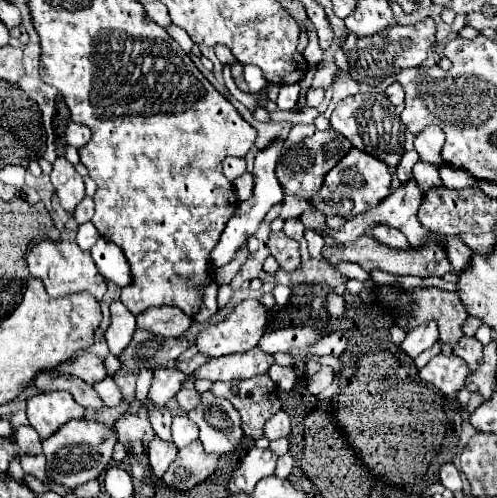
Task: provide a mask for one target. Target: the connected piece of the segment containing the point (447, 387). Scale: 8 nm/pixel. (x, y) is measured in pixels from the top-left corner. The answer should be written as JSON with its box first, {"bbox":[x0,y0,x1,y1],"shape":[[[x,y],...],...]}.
{"bbox":[419,355,469,395],"shape":[[[437,355],[419,371],[419,377],[423,381],[435,385],[445,395],[457,393],[465,385],[467,375],[469,375],[469,369],[467,369],[465,361],[455,355],[451,355],[451,357]]]}

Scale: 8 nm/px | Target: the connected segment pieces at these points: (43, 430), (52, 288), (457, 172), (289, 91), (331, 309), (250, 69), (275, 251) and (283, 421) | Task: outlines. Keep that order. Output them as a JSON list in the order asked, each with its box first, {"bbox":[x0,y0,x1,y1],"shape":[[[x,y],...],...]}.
[{"bbox":[27,391,85,439],"shape":[[[67,391],[27,397],[27,419],[41,439],[53,435],[67,421],[81,419],[81,415],[85,415],[85,409]]]},{"bbox":[27,241,107,299],"shape":[[[41,241],[37,243],[29,255],[27,255],[27,267],[29,273],[37,279],[43,281],[47,293],[51,297],[65,297],[65,295],[73,295],[73,293],[91,293],[95,299],[103,299],[107,285],[103,275],[97,271],[91,253],[83,251],[77,243],[67,243],[67,241]]]},{"bbox":[439,165,477,189],"shape":[[[441,165],[439,167],[439,175],[441,181],[449,187],[449,189],[457,189],[457,187],[467,187],[467,185],[477,185],[477,179],[465,171],[465,169],[457,169],[453,165]]]},{"bbox":[277,83,299,109],"shape":[[[299,83],[281,85],[279,97],[277,97],[277,107],[279,109],[295,109],[297,97],[299,97]]]},{"bbox":[327,293,345,319],"shape":[[[329,293],[327,295],[327,313],[329,313],[329,317],[331,319],[339,319],[339,317],[343,317],[343,311],[345,311],[343,297]]]},{"bbox":[243,65,267,93],"shape":[[[247,65],[247,67],[245,67],[243,77],[245,77],[245,81],[247,81],[251,93],[261,91],[261,89],[265,87],[265,83],[267,83],[265,77],[263,77],[263,73],[261,73],[261,69],[259,69],[259,67],[253,67],[253,65]]]},{"bbox":[269,233,301,273],"shape":[[[271,233],[269,249],[271,249],[271,255],[277,259],[279,267],[285,269],[287,273],[293,273],[301,265],[299,243],[289,239],[285,233]]]},{"bbox":[265,413,291,441],"shape":[[[277,413],[273,419],[269,419],[269,423],[265,423],[265,437],[269,441],[287,437],[291,431],[291,417],[287,413]]]}]

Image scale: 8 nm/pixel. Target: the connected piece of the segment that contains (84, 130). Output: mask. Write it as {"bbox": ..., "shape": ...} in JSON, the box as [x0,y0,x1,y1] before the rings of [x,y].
{"bbox":[67,121,91,147],"shape":[[[69,121],[69,125],[67,125],[67,143],[69,143],[69,145],[73,145],[73,147],[83,147],[83,145],[89,143],[89,139],[91,139],[89,127]]]}

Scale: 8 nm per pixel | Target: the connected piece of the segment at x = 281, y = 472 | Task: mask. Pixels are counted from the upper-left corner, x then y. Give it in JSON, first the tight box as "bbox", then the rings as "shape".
{"bbox":[275,452,295,479],"shape":[[[289,452],[278,457],[275,475],[281,479],[288,478],[294,463],[295,461]]]}

